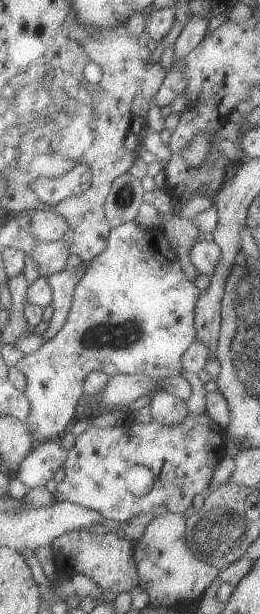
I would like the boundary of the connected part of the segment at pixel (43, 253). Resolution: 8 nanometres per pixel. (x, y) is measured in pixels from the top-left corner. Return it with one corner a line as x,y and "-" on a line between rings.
65,240
43,241
33,249
33,258
39,263
42,276
69,269
69,258
71,258
70,246

